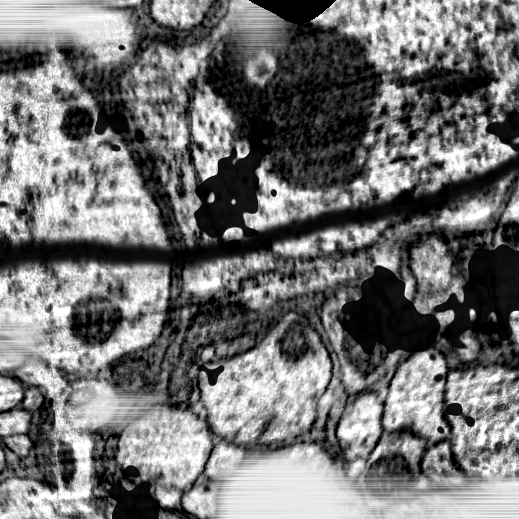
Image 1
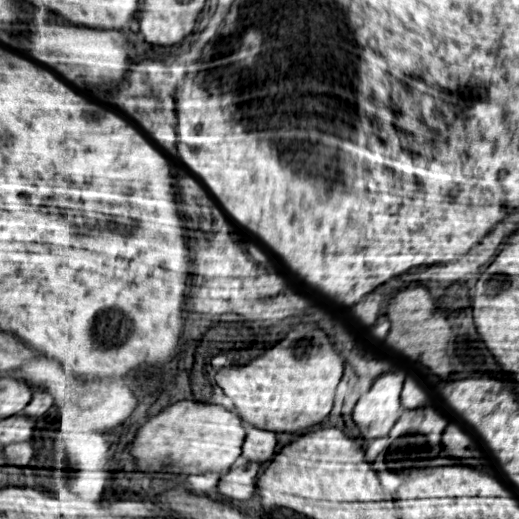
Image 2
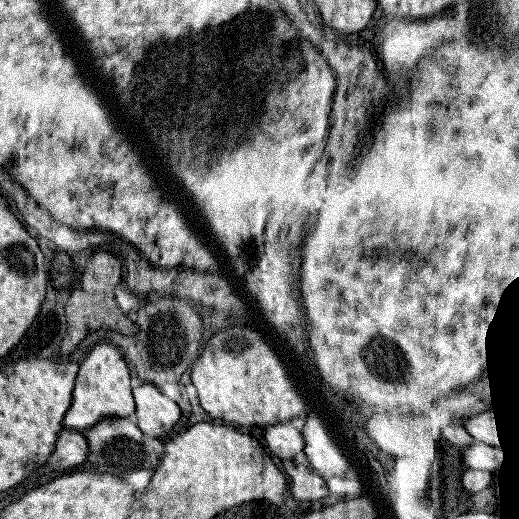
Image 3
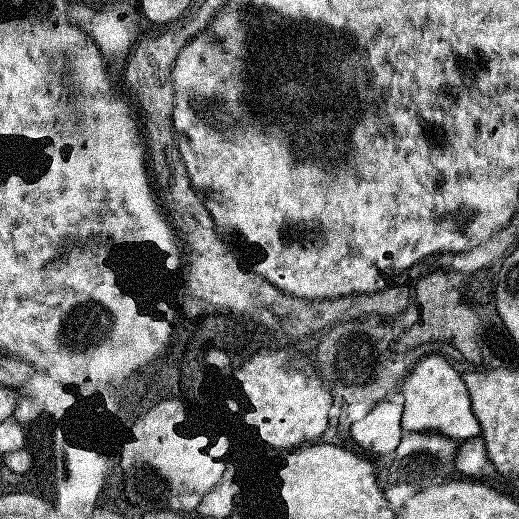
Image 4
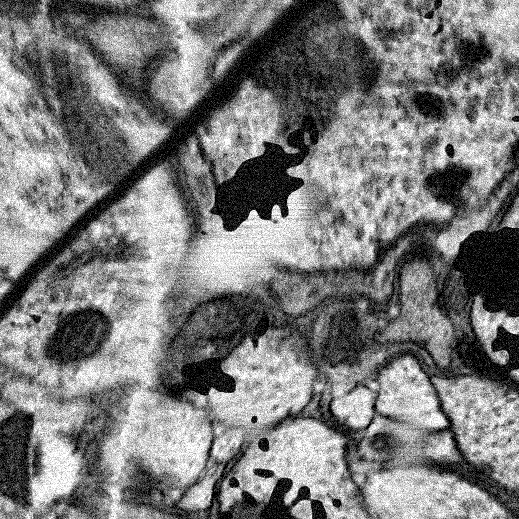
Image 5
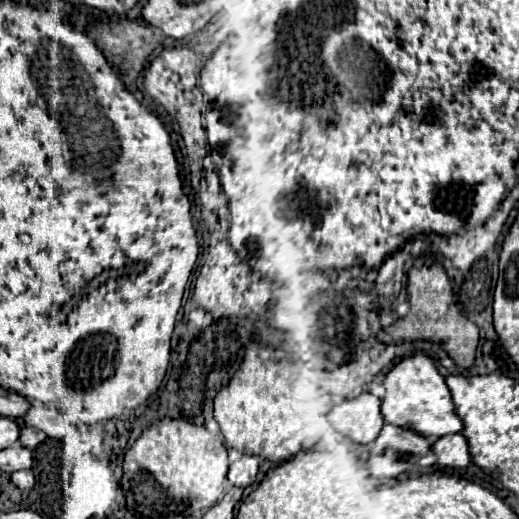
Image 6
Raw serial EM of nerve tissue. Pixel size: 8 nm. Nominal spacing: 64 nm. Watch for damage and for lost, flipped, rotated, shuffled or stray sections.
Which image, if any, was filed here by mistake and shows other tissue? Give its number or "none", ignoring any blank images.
none

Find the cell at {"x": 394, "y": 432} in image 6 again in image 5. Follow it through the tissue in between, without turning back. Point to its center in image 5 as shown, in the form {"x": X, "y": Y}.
{"x": 390, "y": 438}

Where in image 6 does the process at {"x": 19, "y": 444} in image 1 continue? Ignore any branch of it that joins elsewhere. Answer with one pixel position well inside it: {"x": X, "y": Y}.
{"x": 24, "y": 478}

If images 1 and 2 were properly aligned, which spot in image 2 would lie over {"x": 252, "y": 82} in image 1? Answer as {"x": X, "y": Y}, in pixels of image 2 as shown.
{"x": 240, "y": 65}

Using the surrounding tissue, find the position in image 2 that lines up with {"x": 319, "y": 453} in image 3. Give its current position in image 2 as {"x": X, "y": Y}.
{"x": 227, "y": 453}

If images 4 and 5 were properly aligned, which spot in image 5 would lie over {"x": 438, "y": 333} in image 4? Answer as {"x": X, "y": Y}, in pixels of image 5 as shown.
{"x": 415, "y": 336}

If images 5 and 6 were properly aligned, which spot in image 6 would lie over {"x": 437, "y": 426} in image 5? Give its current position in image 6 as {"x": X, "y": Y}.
{"x": 451, "y": 429}

